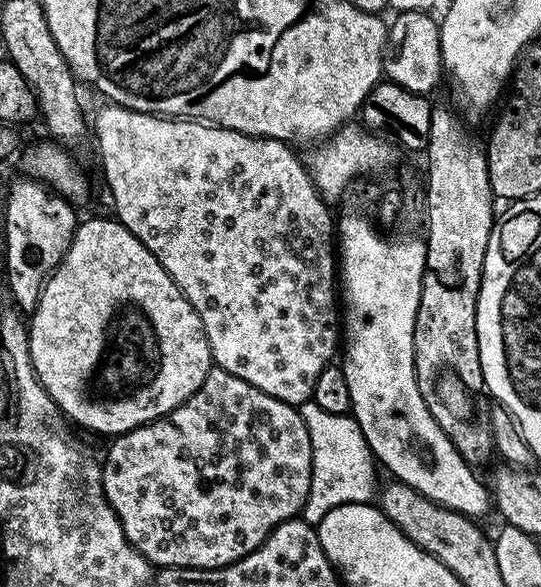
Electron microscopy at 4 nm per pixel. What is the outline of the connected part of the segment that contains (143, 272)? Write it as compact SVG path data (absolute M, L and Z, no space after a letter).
M115 218L88 219L83 223L84 220L73 230L72 244L69 245L68 252L62 257L60 264L52 270L51 277L40 290L36 308L30 312L30 318L27 320L30 361L34 365L40 383L52 398L52 406L57 412L61 411L66 418L73 419L78 426L85 427L88 431L97 431L100 435L115 437L143 428L143 423L155 424L175 413L179 407L185 406L192 398L192 394L204 384L214 364L208 338L203 335L204 326L200 314L188 304L187 297L169 277L166 269L162 269L162 265L152 256L150 249L146 249L146 245L142 245L142 241L138 241L138 237L129 233Z

